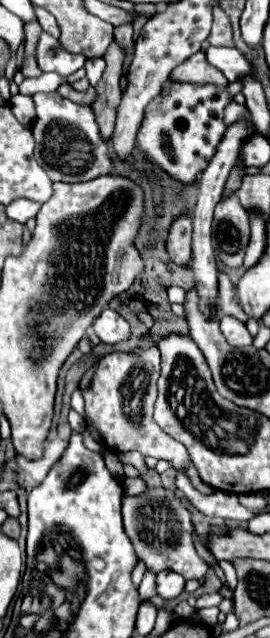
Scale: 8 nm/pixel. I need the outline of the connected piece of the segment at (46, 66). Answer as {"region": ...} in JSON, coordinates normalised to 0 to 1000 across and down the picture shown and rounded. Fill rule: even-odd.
{"region":[[[156,52],[141,64],[141,102],[163,114],[200,111],[244,124],[252,118],[304,108],[311,96],[319,96],[311,86],[274,86],[274,83],[237,80],[215,61],[185,58],[178,52]]]}

